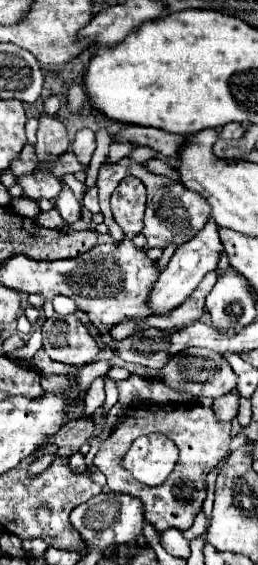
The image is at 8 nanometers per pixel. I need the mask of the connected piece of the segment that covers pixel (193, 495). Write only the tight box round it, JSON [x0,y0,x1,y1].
[94,404,230,530]

